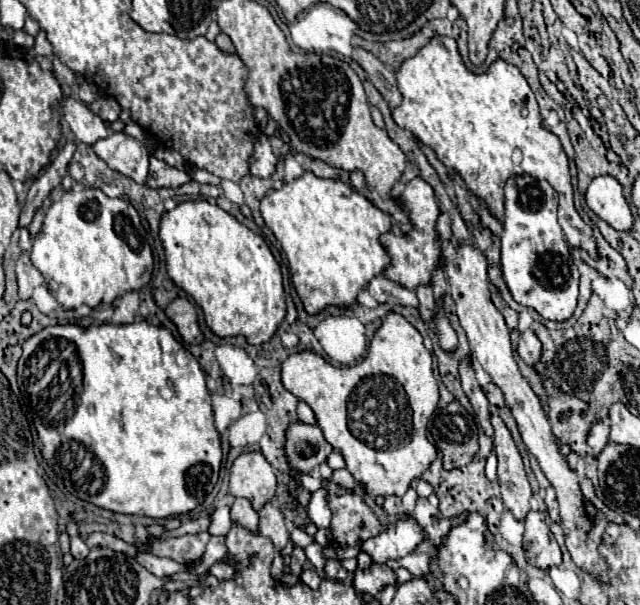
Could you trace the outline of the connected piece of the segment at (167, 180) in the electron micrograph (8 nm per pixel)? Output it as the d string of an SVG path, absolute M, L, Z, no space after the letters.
M150 156L150 178L148 178L150 188L180 188L190 180L192 178L188 172L172 168L166 162L158 160L156 156Z

